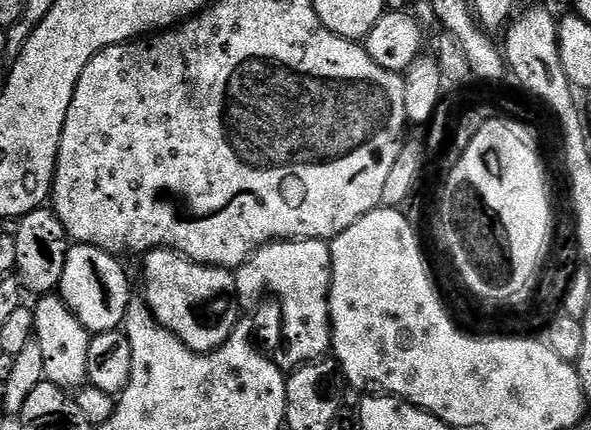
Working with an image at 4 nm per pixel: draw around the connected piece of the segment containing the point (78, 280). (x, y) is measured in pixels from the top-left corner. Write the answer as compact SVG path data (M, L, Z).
M75 244L67 251L65 272L61 272L57 293L92 335L120 329L127 318L127 309L133 301L133 295L131 282L119 262L122 261L116 255L96 246Z

